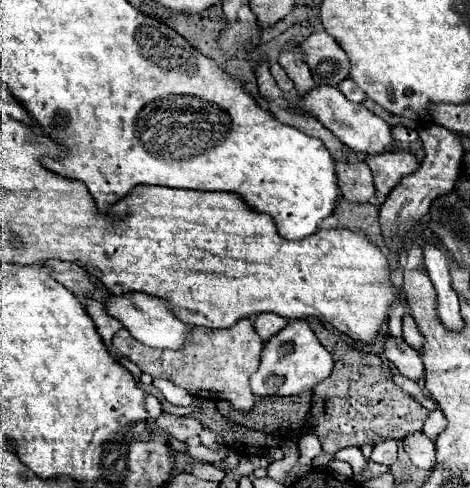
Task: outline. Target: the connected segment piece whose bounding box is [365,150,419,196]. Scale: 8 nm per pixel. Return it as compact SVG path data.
M401 150L383 152L381 156L367 156L365 162L373 172L377 192L385 196L401 182L401 178L409 176L419 168L419 160L413 154Z

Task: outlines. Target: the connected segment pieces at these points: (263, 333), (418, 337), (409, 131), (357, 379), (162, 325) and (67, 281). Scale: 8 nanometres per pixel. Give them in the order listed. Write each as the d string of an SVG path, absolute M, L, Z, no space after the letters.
M261 314L261 316L257 316L255 320L253 320L253 326L255 326L255 332L259 334L259 338L263 340L263 342L267 342L267 340L271 340L279 330L283 330L285 326L287 326L287 320L285 318L281 318L281 316L277 316L277 314Z
M405 314L403 316L403 340L417 352L423 350L423 344L425 344L425 336L419 332L415 320L411 314Z
M397 126L397 128L393 128L393 134L397 136L399 142L417 142L417 140L419 140L417 130L413 130L413 128L405 128L405 126Z
M311 320L311 328L315 336L321 340L321 344L327 348L327 352L333 356L335 368L331 376L323 380L317 390L313 390L313 410L303 432L309 430L317 434L323 444L323 452L329 454L347 446L358 448L363 444L375 446L381 438L387 436L403 438L403 446L411 462L417 468L431 472L437 464L437 450L435 442L421 432L427 420L427 410L391 380L391 372L385 360L381 360L375 354L365 354L351 348L345 340L341 340L339 334L323 328L323 324L317 320Z
M125 294L125 296L109 296L105 300L107 312L117 318L133 338L137 338L141 344L151 348L169 348L169 350L181 350L187 344L189 334L193 332L193 326L185 324L175 316L171 310L171 304L167 300L159 300L149 294Z
M49 260L47 266L51 266L51 268L55 270L57 280L59 280L65 288L69 288L69 290L79 298L81 304L85 304L85 300L89 300L89 298L93 296L95 284L91 282L89 274L87 274L83 268L79 268L77 264L73 264L73 262L63 262L63 260Z

